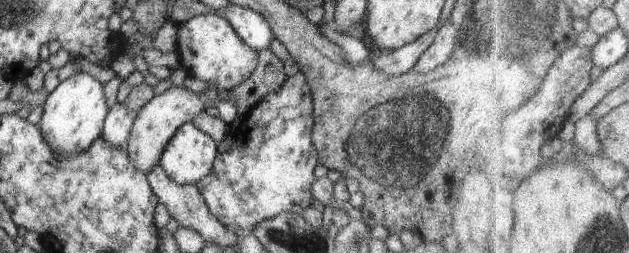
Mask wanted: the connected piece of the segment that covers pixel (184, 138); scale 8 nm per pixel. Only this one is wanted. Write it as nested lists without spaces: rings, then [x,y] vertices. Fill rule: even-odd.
[[[187,122],[168,141],[159,161],[168,177],[179,185],[196,184],[212,171],[218,143]]]

